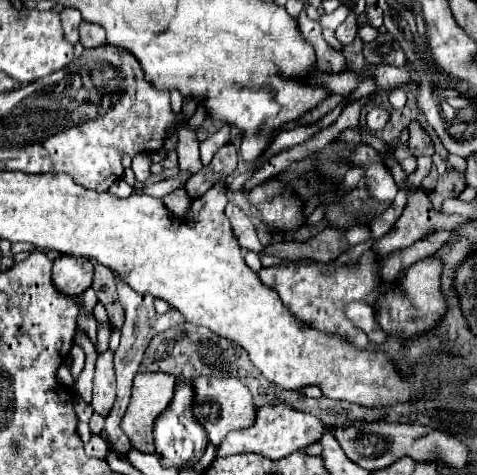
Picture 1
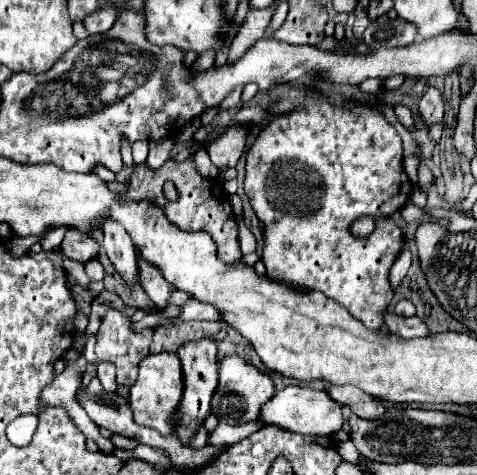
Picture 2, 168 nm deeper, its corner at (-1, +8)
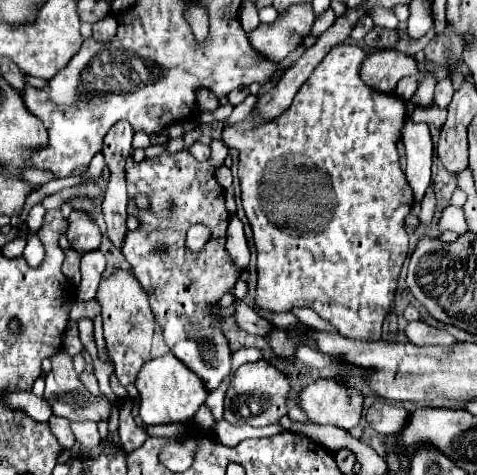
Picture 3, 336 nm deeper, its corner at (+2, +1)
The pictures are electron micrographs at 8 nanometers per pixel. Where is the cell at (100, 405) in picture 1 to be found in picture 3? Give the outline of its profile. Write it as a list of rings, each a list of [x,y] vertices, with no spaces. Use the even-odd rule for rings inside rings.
[[[116,271],[108,279],[102,279],[96,297],[102,305],[106,355],[114,363],[114,372],[120,384],[127,386],[135,382],[138,371],[146,361],[150,361],[154,315],[150,311],[148,297],[144,295],[144,289],[136,283],[136,277],[130,271]]]

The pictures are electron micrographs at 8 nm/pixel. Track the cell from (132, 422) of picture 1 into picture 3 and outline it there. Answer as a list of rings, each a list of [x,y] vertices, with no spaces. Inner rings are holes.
[[[166,353],[162,357],[156,357],[148,361],[138,377],[136,377],[136,389],[140,393],[140,405],[138,415],[144,425],[164,425],[164,423],[188,423],[198,407],[206,401],[208,393],[204,391],[204,385],[200,379],[184,367],[172,353]]]

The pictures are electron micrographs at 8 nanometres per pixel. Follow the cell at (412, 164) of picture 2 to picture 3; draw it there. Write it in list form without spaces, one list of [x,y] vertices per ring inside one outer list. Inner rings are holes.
[[[412,117],[404,119],[402,143],[406,147],[406,181],[414,191],[414,201],[420,203],[430,183],[432,167],[432,139],[426,123],[414,123]]]

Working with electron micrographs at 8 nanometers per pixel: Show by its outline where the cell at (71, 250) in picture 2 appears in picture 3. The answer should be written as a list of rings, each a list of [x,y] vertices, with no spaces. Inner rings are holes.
[[[72,211],[68,217],[66,239],[76,253],[84,255],[84,253],[98,249],[102,235],[100,235],[98,227],[86,217],[84,211]]]

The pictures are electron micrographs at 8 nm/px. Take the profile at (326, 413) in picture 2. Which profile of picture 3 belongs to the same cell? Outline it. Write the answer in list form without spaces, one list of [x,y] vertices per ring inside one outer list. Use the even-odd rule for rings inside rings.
[[[320,379],[298,393],[298,407],[310,423],[352,429],[362,421],[362,393],[334,379]]]

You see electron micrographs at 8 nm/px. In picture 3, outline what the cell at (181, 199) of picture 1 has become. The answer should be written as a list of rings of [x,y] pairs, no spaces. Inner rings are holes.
[[[214,139],[212,141],[212,157],[206,163],[196,161],[188,151],[178,151],[174,155],[160,155],[154,159],[144,159],[142,163],[134,163],[132,157],[126,163],[126,181],[128,181],[128,215],[134,215],[140,219],[140,227],[136,231],[128,231],[128,235],[124,237],[124,247],[122,253],[126,257],[126,261],[132,265],[132,273],[136,275],[138,283],[142,285],[142,289],[148,295],[150,301],[150,309],[156,317],[156,321],[160,323],[162,331],[164,331],[164,341],[170,347],[170,351],[174,353],[176,359],[180,359],[190,371],[194,371],[208,393],[212,393],[228,375],[230,375],[230,347],[226,337],[222,335],[220,329],[220,321],[218,321],[218,311],[208,313],[208,305],[216,303],[228,289],[234,287],[234,283],[238,281],[238,271],[236,271],[236,263],[232,261],[232,257],[226,251],[226,229],[228,229],[228,211],[224,207],[224,189],[216,183],[214,179],[214,167],[222,165],[224,159],[228,155],[228,147],[220,141]],[[144,193],[150,197],[150,209],[148,211],[140,211],[134,207],[134,195]],[[168,201],[174,201],[174,207],[168,209]],[[194,223],[202,223],[212,231],[210,241],[204,245],[204,249],[200,253],[190,253],[184,245],[186,241],[186,231],[190,225]],[[156,247],[164,247],[164,253],[156,253]]]

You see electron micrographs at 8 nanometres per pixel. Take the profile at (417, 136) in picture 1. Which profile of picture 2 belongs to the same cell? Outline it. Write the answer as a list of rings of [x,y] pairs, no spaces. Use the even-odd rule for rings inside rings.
[[[431,86],[421,102],[419,102],[419,114],[423,116],[425,124],[435,124],[435,122],[441,122],[443,120],[443,108],[445,108],[445,98],[441,94],[441,90],[437,90],[435,86]]]

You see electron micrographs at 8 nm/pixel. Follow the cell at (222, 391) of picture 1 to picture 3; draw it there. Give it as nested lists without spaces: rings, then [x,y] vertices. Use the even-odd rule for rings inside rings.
[[[266,361],[244,363],[236,369],[234,377],[230,379],[230,387],[224,399],[224,419],[232,425],[252,425],[252,427],[266,427],[276,423],[286,413],[286,397],[290,391],[288,377]]]

